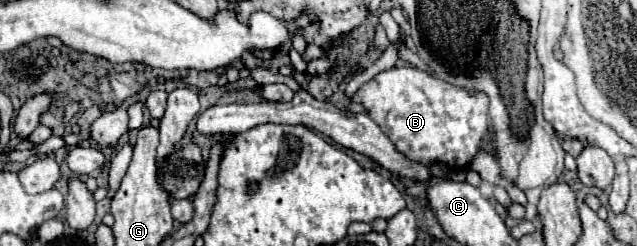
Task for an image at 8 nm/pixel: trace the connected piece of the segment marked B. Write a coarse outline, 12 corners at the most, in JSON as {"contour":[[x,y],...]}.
{"contour":[[413,66],[353,100],[401,154],[465,168],[489,130],[485,94]]}

